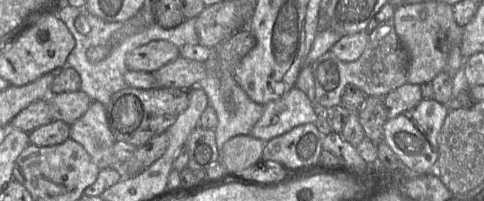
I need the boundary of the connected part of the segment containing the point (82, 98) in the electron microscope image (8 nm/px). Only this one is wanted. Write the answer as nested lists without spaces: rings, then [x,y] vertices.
[[[81,90],[50,94],[47,99],[52,119],[61,120],[68,125],[81,118],[92,103],[90,97]]]

